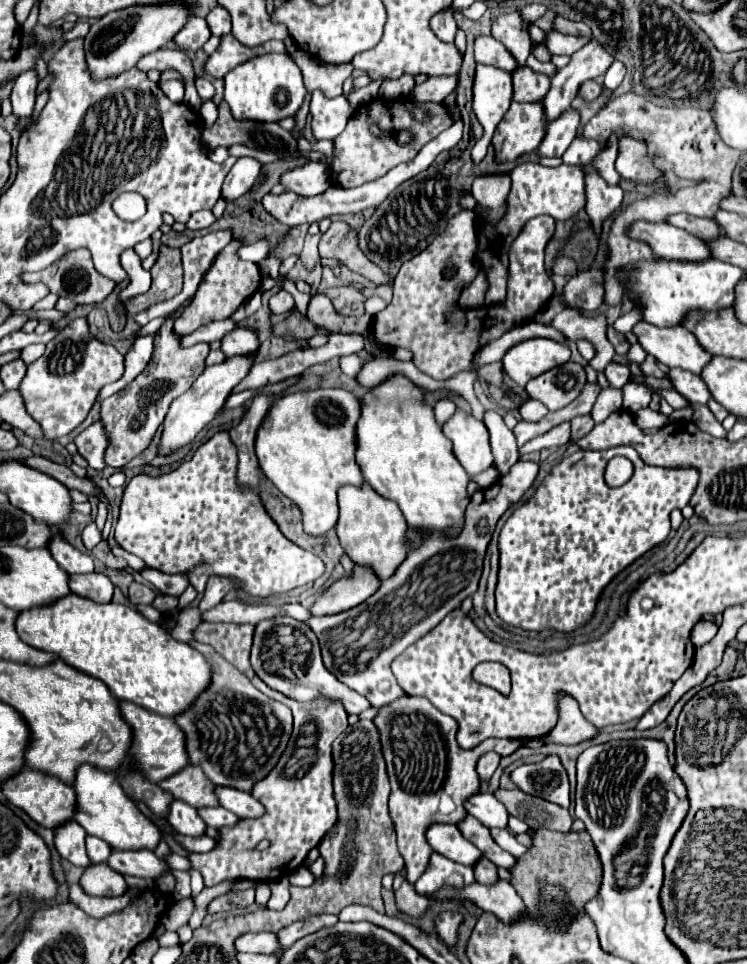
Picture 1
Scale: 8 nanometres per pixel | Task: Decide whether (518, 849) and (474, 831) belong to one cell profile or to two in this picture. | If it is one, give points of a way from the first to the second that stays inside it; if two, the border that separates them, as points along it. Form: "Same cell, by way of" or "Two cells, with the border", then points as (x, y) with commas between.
Two cells, with the border (489, 829), (494, 842), (517, 859)

